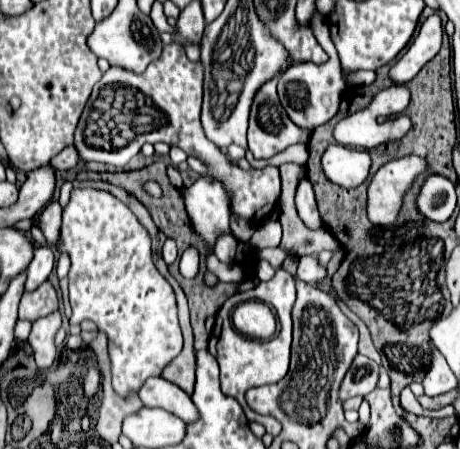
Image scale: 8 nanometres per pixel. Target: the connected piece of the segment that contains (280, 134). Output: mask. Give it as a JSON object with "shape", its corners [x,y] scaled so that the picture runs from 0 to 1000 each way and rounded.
{"shape":[[[589,176],[585,185],[576,185],[563,207],[554,212],[550,238],[546,238],[546,265],[541,265],[541,336],[550,341],[554,354],[589,354],[593,345],[611,341],[615,332],[624,332],[628,323],[646,323],[646,318],[672,318],[672,301],[676,292],[663,292],[654,283],[646,283],[620,252],[620,243],[607,229],[602,203],[598,203],[602,176]]]}

